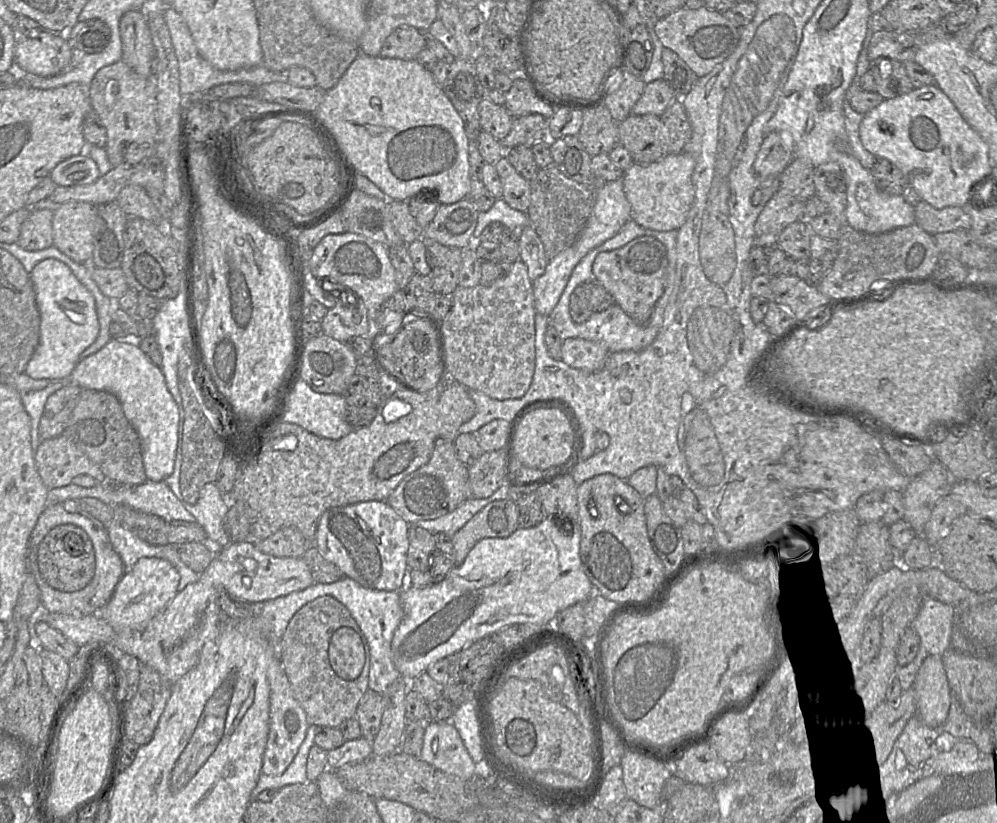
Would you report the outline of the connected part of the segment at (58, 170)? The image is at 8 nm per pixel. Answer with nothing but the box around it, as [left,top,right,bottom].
[49,154,100,187]

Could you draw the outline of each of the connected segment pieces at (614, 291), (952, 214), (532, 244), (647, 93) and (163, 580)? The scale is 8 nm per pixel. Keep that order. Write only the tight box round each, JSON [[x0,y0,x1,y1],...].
[[592,235,668,324],[914,201,971,235],[519,225,549,282],[631,79,675,116],[93,557,179,629]]

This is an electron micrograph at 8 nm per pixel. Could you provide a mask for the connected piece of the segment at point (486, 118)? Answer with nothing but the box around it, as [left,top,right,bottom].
[478,97,514,141]

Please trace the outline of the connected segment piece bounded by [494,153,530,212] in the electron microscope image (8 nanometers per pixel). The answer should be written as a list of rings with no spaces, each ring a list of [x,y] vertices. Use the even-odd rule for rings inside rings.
[[[503,155],[494,164],[503,186],[503,199],[515,210],[527,212],[530,205],[530,181],[522,177]]]

